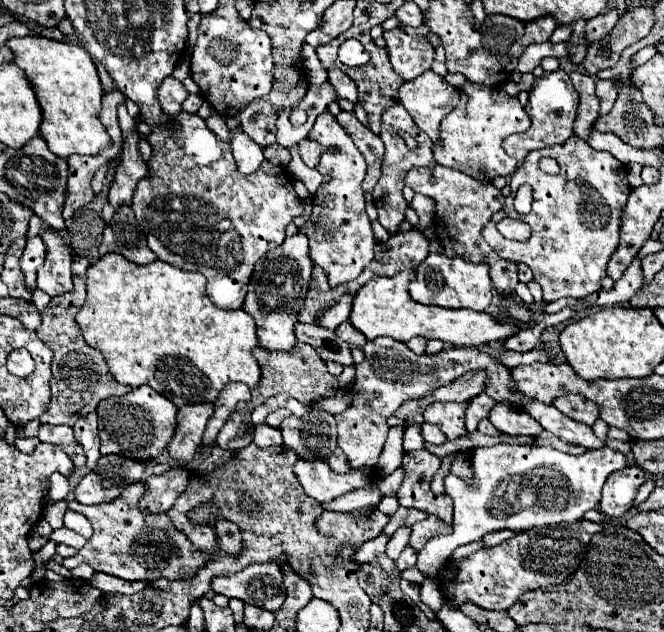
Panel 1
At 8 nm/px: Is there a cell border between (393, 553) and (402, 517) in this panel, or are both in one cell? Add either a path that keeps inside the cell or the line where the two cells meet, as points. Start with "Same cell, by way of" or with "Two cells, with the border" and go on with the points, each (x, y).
Two cells, with the border (391, 537), (400, 527), (411, 527)

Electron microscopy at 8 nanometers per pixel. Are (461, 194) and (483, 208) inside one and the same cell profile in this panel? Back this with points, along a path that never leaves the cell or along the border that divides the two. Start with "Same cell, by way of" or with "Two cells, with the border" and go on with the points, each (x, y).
Same cell, by way of (472, 198)

